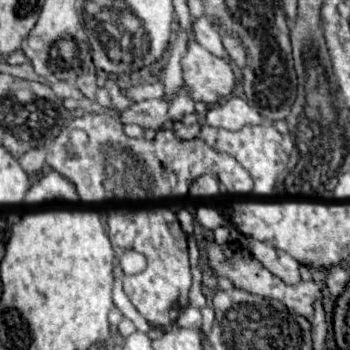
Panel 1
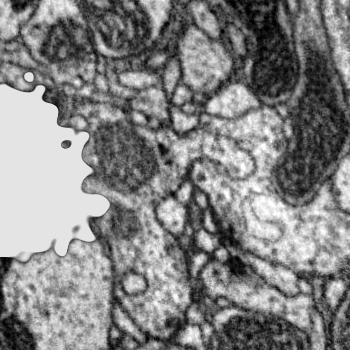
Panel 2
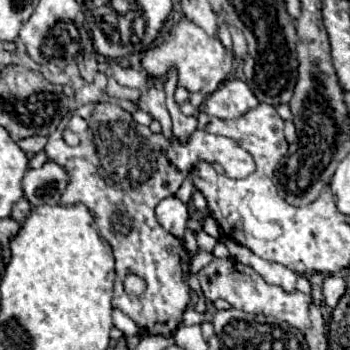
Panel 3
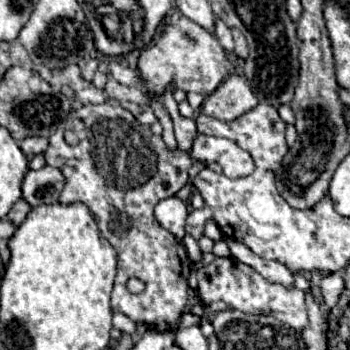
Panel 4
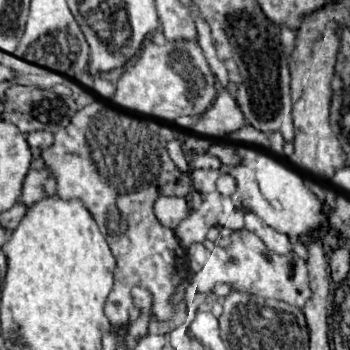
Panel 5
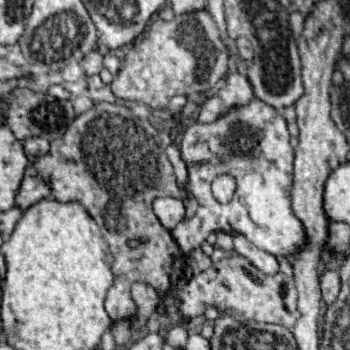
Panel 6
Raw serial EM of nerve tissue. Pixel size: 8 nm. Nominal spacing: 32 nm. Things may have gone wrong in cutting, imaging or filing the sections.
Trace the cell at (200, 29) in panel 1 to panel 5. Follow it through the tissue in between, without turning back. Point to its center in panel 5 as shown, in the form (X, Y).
(177, 24)

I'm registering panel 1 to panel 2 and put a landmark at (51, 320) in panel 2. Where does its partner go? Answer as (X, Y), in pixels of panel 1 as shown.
(51, 309)

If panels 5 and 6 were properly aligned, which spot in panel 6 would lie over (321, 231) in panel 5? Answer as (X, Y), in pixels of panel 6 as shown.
(311, 254)

